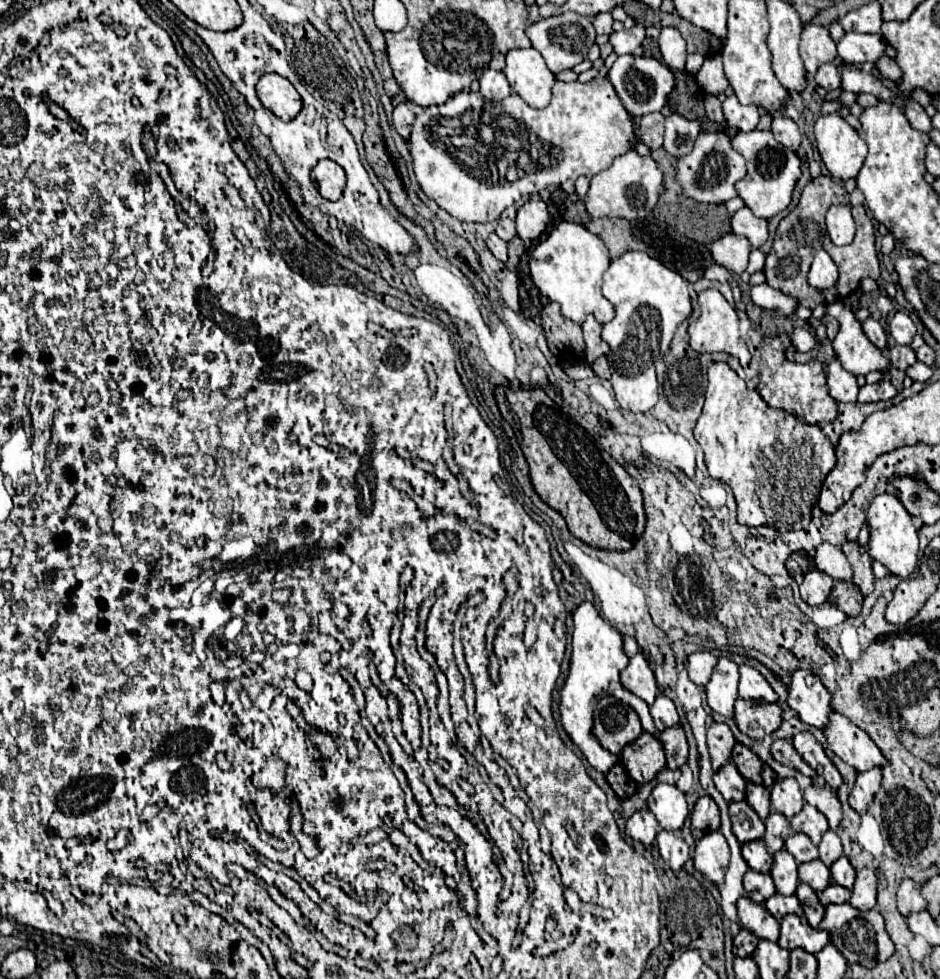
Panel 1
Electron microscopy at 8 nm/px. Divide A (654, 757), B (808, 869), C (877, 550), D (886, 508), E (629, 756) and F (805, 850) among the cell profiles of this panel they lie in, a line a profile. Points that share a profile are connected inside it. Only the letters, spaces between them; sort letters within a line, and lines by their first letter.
A E
B
C D
F

